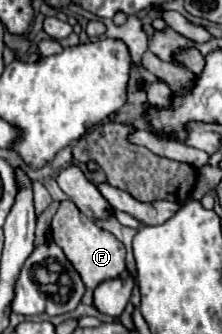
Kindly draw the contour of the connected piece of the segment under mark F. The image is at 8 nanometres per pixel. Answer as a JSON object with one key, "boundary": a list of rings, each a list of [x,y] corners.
{"boundary":[[[70,200],[62,202],[58,212],[54,214],[52,228],[50,228],[50,238],[52,238],[52,242],[56,242],[64,250],[66,258],[72,262],[72,266],[80,274],[82,282],[90,290],[94,290],[102,280],[118,278],[126,270],[126,248],[124,248],[124,244],[120,240],[116,240],[110,232],[96,226]]]}

